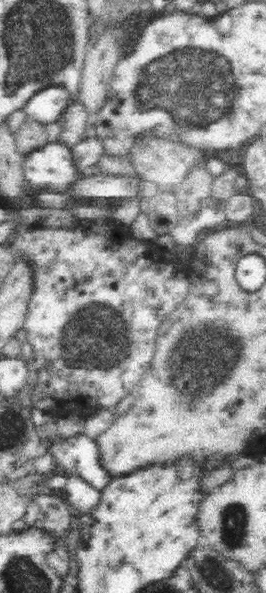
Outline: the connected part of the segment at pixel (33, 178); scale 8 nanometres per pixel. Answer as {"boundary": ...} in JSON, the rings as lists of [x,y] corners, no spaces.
{"boundary":[[[59,141],[25,154],[22,166],[29,190],[68,190],[77,178],[84,176],[73,165],[70,148]]]}

